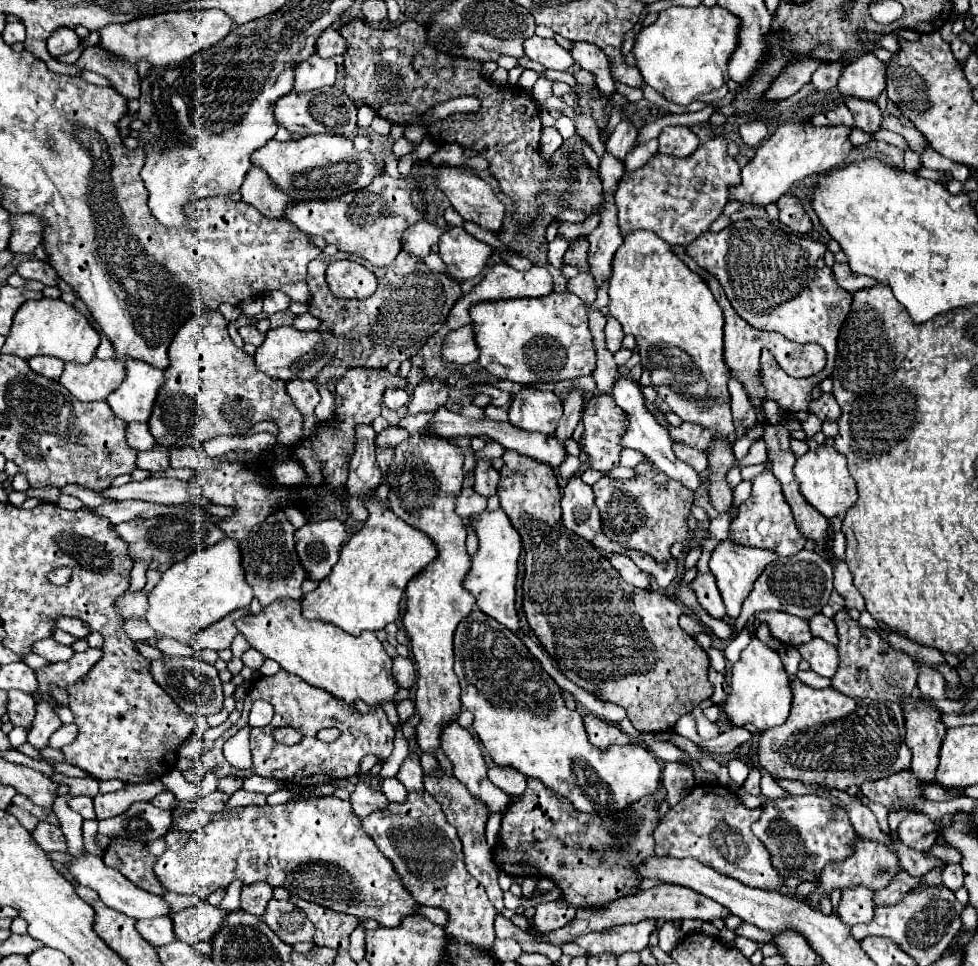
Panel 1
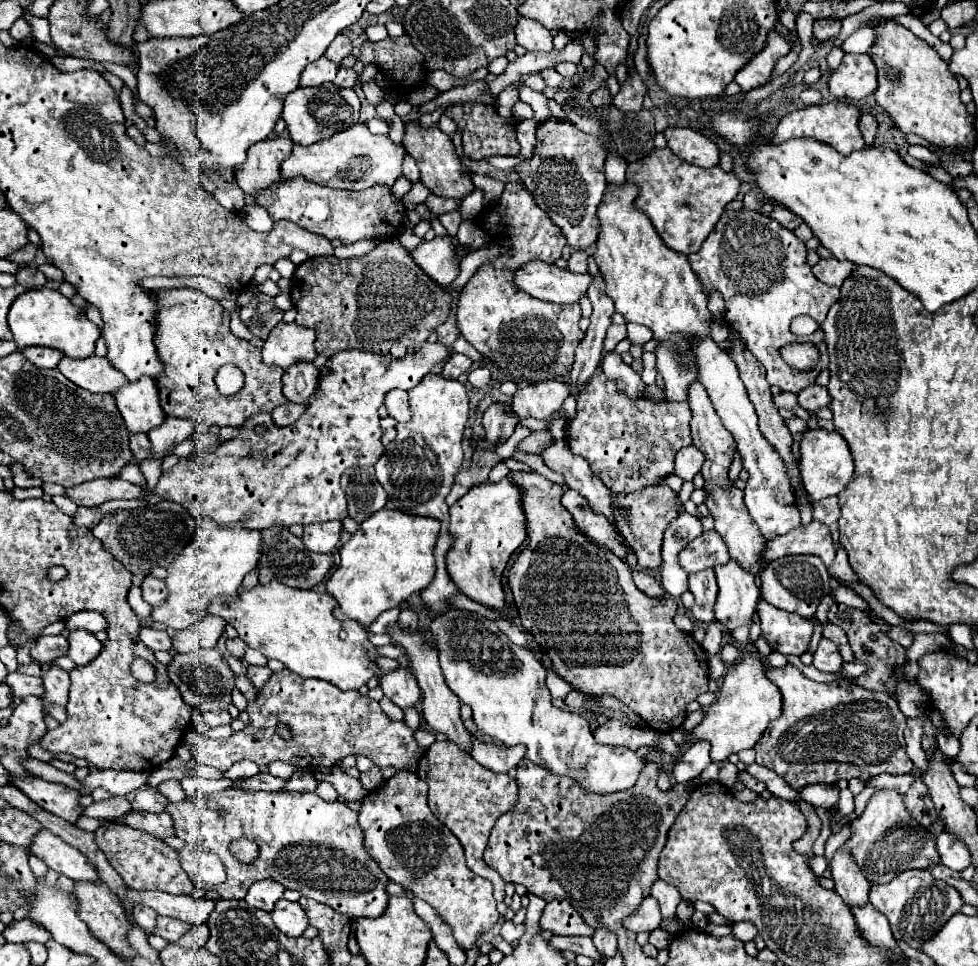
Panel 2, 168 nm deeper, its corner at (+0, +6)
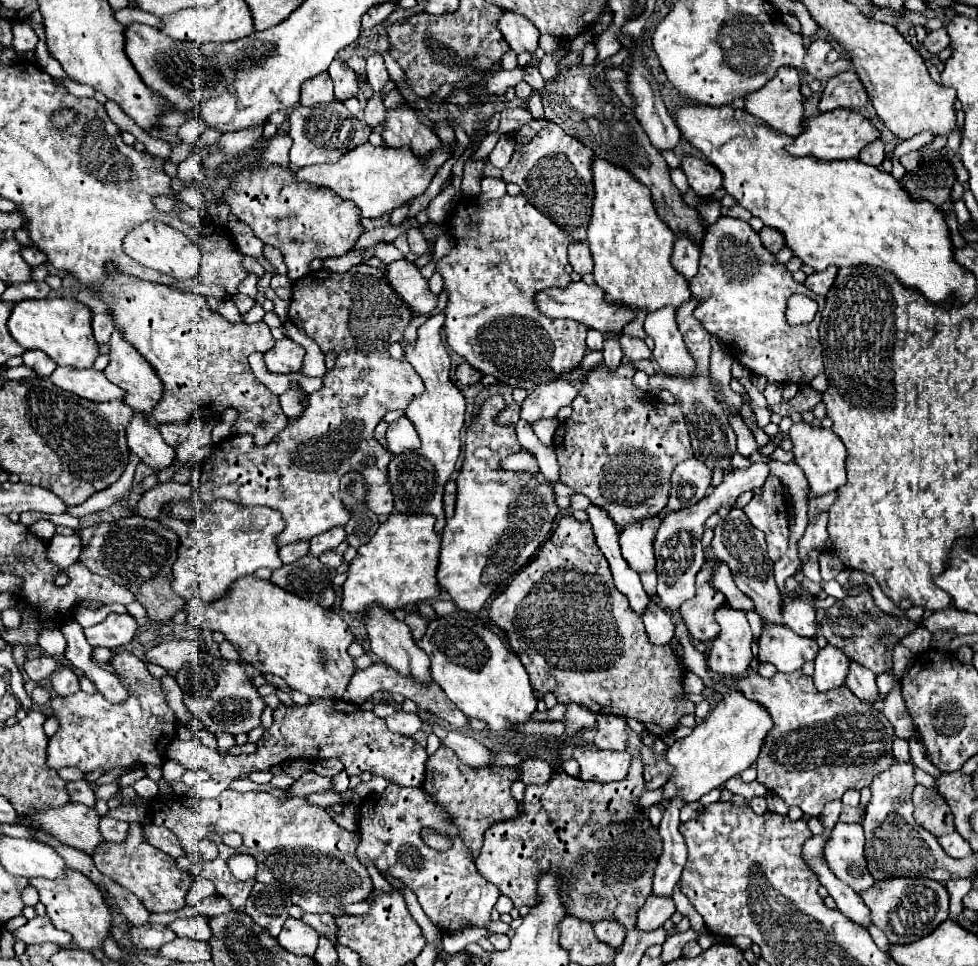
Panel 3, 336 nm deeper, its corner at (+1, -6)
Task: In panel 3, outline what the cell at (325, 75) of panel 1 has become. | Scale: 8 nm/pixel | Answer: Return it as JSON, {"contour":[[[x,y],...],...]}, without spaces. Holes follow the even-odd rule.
{"contour":[[[322,72],[302,84],[302,100],[300,100],[302,106],[316,106],[332,100],[334,100],[334,90],[328,72]]]}

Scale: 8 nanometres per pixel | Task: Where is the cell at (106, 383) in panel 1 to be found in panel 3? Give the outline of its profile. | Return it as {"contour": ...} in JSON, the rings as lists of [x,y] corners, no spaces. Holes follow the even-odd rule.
{"contour":[[[56,368],[56,372],[50,376],[50,380],[60,386],[62,390],[68,390],[80,398],[92,400],[92,402],[110,402],[110,400],[122,400],[124,390],[114,386],[104,372],[98,370],[78,370],[78,368]]]}

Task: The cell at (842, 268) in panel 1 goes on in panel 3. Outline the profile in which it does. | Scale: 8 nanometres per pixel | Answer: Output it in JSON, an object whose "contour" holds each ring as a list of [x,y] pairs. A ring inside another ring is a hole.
{"contour":[[[826,268],[822,272],[814,272],[806,278],[806,288],[810,288],[814,294],[820,294],[820,296],[826,296],[828,290],[832,288],[834,280],[836,280],[836,274],[838,274],[838,268]]]}

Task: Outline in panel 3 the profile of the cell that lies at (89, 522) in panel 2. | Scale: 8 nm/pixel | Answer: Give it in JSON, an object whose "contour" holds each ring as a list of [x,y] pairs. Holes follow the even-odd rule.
{"contour":[[[74,530],[74,534],[70,534],[70,536],[56,534],[50,540],[50,560],[56,560],[58,566],[66,566],[66,564],[72,564],[74,560],[78,560],[80,550],[82,550],[82,540],[80,540],[78,530]]]}

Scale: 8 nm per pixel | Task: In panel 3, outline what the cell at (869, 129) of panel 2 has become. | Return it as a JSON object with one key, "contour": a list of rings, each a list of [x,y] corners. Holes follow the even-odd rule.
{"contour":[[[878,138],[870,144],[866,144],[860,150],[860,160],[866,162],[866,164],[872,164],[872,166],[880,166],[882,160],[884,160],[884,142]]]}

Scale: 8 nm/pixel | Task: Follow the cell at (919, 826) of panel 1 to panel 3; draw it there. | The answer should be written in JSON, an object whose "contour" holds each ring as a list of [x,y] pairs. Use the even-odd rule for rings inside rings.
{"contour":[[[916,786],[912,792],[914,820],[936,838],[954,832],[954,818],[950,806],[942,796],[938,796],[938,792],[932,792],[924,786]]]}

